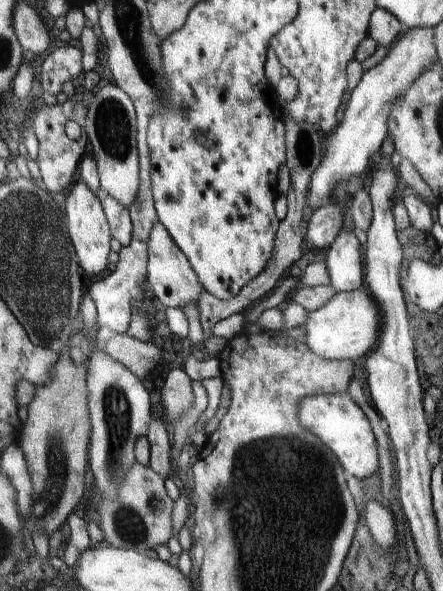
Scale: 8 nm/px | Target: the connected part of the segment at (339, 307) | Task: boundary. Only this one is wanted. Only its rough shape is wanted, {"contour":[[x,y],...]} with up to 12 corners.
{"contour":[[360,287],[309,312],[312,352],[356,362],[376,347],[381,312]]}

